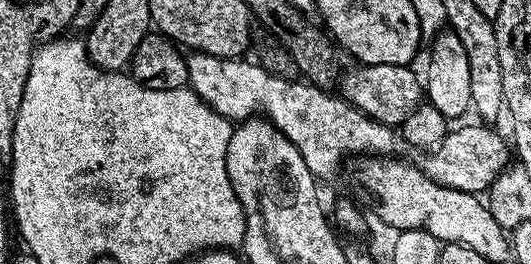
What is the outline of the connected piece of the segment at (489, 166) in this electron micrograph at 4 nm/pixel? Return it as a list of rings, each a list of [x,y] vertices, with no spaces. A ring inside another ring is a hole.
[[[473,122],[474,124],[466,124],[463,128],[447,131],[446,137],[430,151],[427,151],[420,160],[420,167],[423,172],[428,174],[428,178],[432,178],[436,182],[440,182],[449,188],[456,190],[464,190],[475,194],[482,194],[489,189],[492,182],[496,182],[496,178],[501,172],[508,167],[512,160],[512,148],[506,140],[498,132],[493,132],[493,127],[487,126],[482,122]]]

